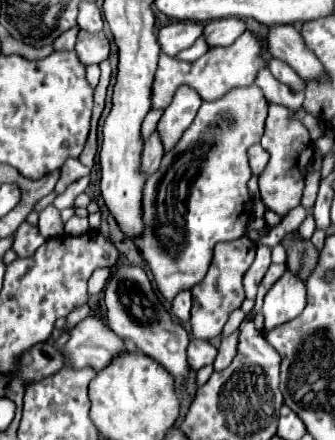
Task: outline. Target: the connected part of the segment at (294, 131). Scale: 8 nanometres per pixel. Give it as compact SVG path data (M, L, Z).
M270 104L268 118L266 118L266 132L262 136L262 148L270 154L270 162L258 178L260 198L278 216L286 216L292 208L300 206L310 158L314 156L310 134L306 130L306 126L300 120L296 120L294 116L296 116L294 110L280 106L280 104Z

